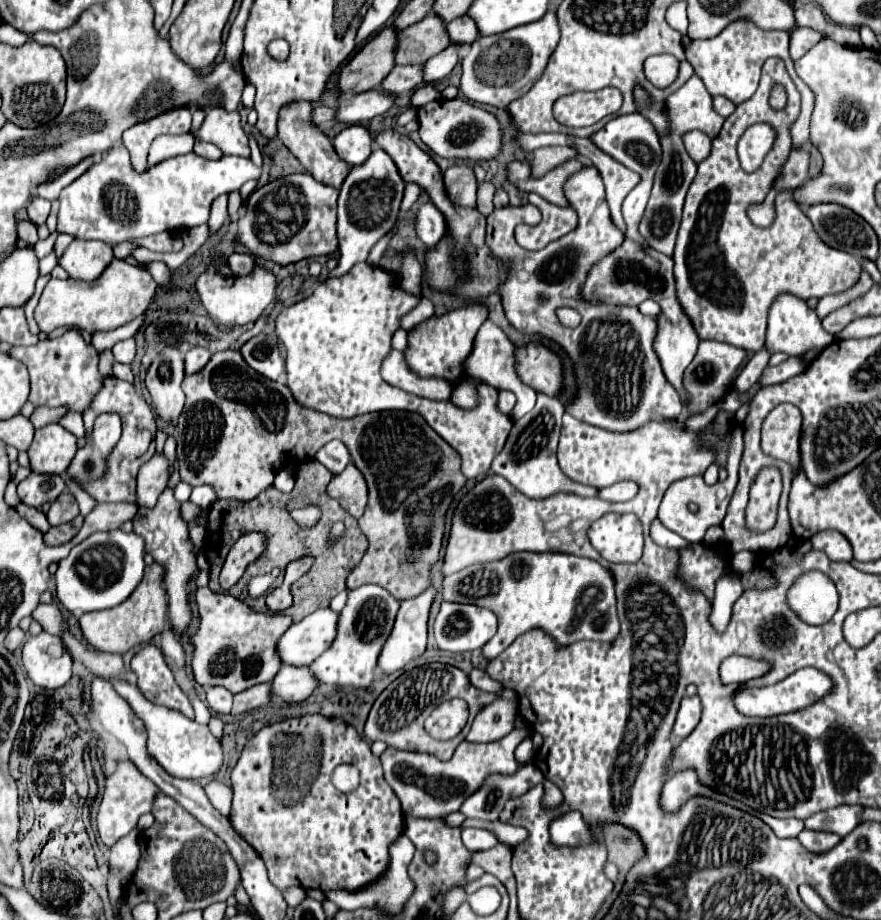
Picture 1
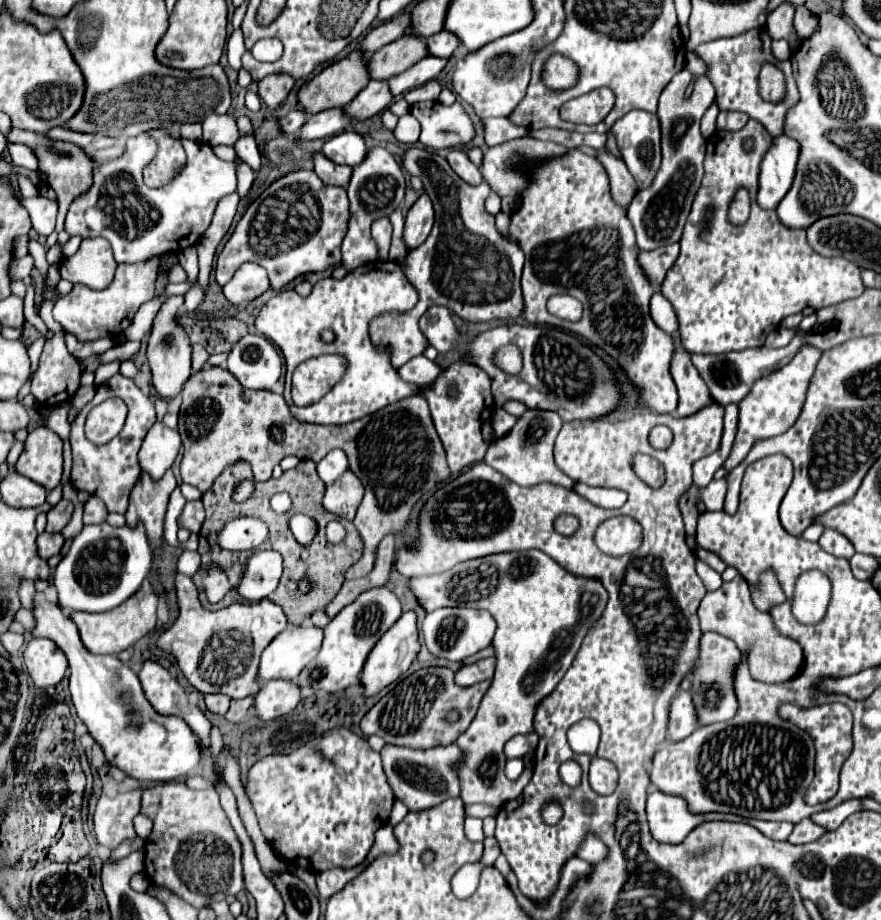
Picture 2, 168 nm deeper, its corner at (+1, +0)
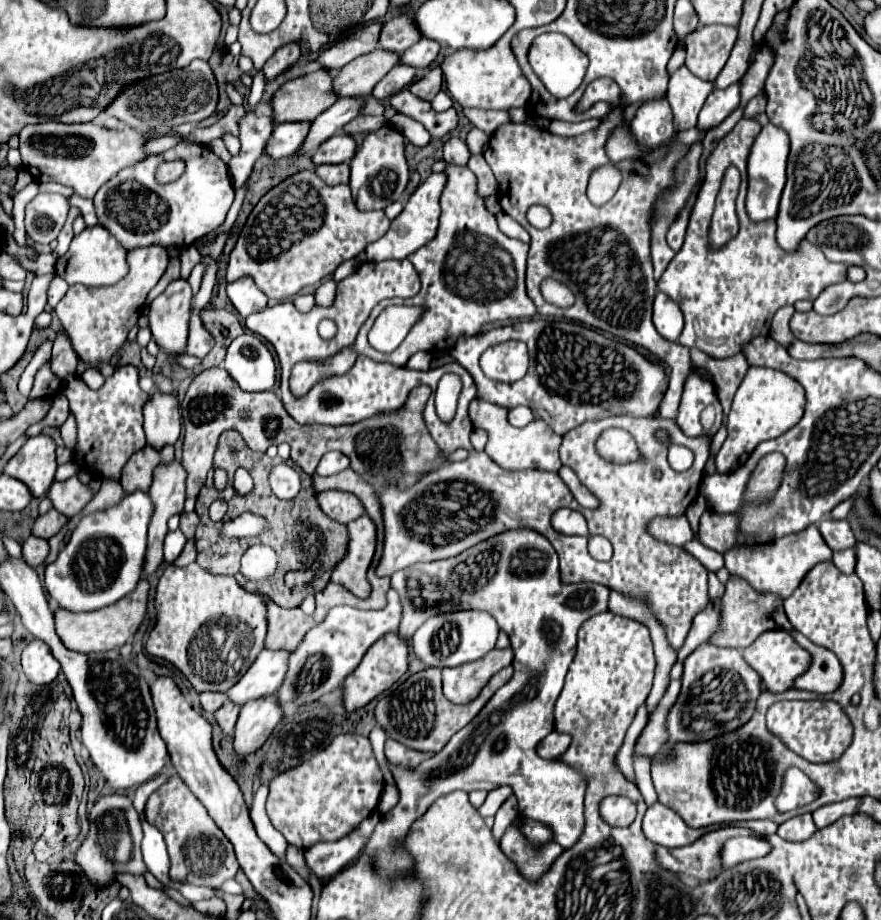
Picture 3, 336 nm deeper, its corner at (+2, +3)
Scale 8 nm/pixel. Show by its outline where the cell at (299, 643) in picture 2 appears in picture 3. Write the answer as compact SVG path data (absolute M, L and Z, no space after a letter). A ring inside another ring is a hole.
M263 649L257 661L249 667L243 679L229 689L229 699L243 705L251 699L265 697L267 693L275 693L287 673L291 651L267 651Z

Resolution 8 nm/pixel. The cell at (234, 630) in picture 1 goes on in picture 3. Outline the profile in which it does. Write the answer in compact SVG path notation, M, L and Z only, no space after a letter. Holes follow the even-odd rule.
M197 563L187 567L175 567L167 565L163 571L157 595L155 595L155 607L157 607L157 625L153 627L149 639L147 639L147 651L155 657L163 657L171 661L193 685L197 693L201 691L229 691L241 677L247 667L257 659L259 651L265 647L265 635L267 635L267 603L265 597L243 591L233 577L221 577L211 575L197 567ZM223 631L227 637L215 637L215 633ZM213 635L213 637L211 637Z

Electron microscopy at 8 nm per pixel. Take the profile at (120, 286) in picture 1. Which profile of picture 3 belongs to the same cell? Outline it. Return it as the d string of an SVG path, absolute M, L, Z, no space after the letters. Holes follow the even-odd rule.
M157 245L135 249L127 257L129 257L129 273L119 283L109 287L73 285L55 307L55 313L63 329L67 331L73 349L83 361L91 365L97 365L99 361L107 363L111 355L127 341L127 333L135 327L149 291L157 285L169 263L167 251Z

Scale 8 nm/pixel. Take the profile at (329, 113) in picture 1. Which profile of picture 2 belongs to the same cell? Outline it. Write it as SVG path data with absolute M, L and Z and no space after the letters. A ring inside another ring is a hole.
M292 110L290 114L278 118L282 134L296 134L296 130L306 122L306 114L302 110Z

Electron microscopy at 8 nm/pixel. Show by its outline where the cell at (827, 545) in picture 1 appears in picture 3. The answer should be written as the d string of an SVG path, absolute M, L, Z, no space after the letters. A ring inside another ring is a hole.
M823 519L819 523L819 531L825 539L825 543L833 551L843 551L849 547L855 547L855 535L851 531L851 525L847 521L833 521L833 519Z

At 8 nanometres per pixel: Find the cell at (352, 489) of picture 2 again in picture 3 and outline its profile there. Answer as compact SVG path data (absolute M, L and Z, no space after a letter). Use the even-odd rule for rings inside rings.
M339 489L321 491L319 505L331 519L335 519L339 523L349 523L365 513L359 497L355 497L349 491L339 491Z

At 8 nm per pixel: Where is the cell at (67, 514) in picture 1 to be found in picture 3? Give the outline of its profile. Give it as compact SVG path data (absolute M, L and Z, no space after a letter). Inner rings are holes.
M51 509L49 513L37 517L37 521L35 521L35 525L33 525L33 535L43 537L43 539L49 539L49 537L53 537L55 533L59 533L59 529L61 529L65 523L67 523L67 517L61 515L59 511Z

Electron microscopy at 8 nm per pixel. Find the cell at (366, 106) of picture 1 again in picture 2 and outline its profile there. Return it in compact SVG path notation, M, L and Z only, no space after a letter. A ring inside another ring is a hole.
M332 108L332 110L310 116L304 122L304 126L300 128L298 138L304 140L304 142L308 142L308 140L324 140L326 136L340 134L348 126L350 126L350 122L344 122L344 118L340 114L340 108Z

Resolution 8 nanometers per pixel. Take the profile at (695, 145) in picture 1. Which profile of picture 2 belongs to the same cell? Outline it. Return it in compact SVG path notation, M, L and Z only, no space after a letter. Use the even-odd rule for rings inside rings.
M716 100L712 102L712 106L706 110L706 114L704 114L704 118L702 118L702 134L708 138L714 130L716 130L716 116L718 116L718 104L716 104Z

